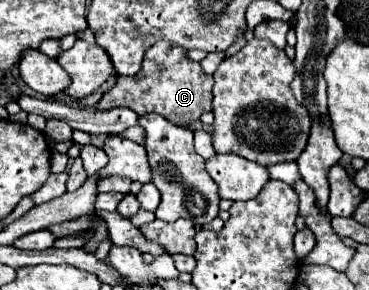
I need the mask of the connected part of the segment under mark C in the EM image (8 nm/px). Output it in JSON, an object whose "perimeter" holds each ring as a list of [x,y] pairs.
{"perimeter":[[[169,42],[153,44],[143,60],[143,68],[137,76],[117,76],[113,88],[109,88],[99,100],[99,110],[109,110],[117,106],[125,106],[141,114],[159,114],[177,126],[187,126],[203,112],[213,110],[213,76],[207,76],[199,62],[187,58],[187,50],[179,46],[171,46]]]}

